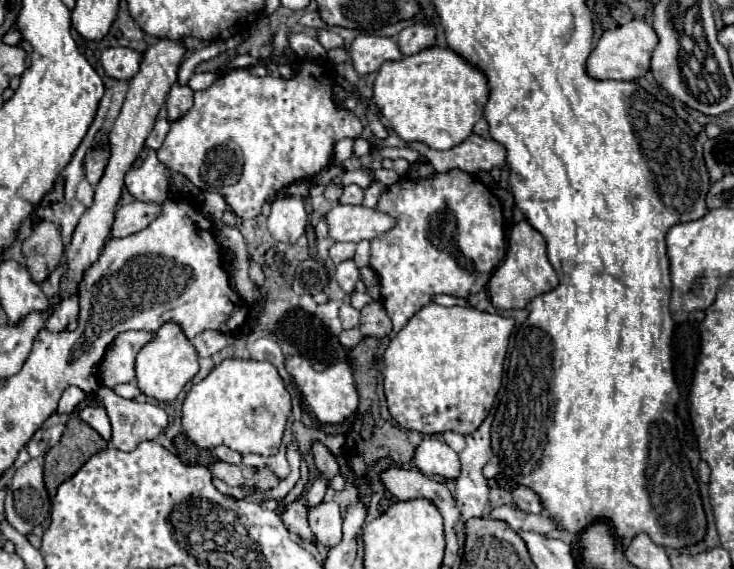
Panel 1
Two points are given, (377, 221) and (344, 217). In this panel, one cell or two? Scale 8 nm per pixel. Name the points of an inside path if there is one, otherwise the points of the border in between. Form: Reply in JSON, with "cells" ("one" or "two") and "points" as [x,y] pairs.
{"cells":"one","points":[[362,219]]}

